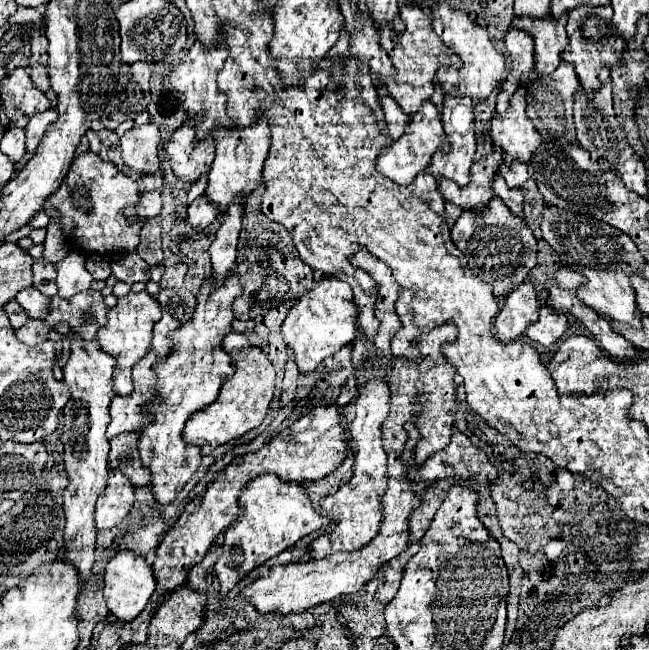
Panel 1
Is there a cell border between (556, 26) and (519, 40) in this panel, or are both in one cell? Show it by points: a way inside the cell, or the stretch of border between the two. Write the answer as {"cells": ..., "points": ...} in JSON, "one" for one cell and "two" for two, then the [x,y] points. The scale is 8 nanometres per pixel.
{"cells":"two","points":[[511,27],[520,30],[525,30],[533,38],[535,46],[535,66],[532,72]]}

